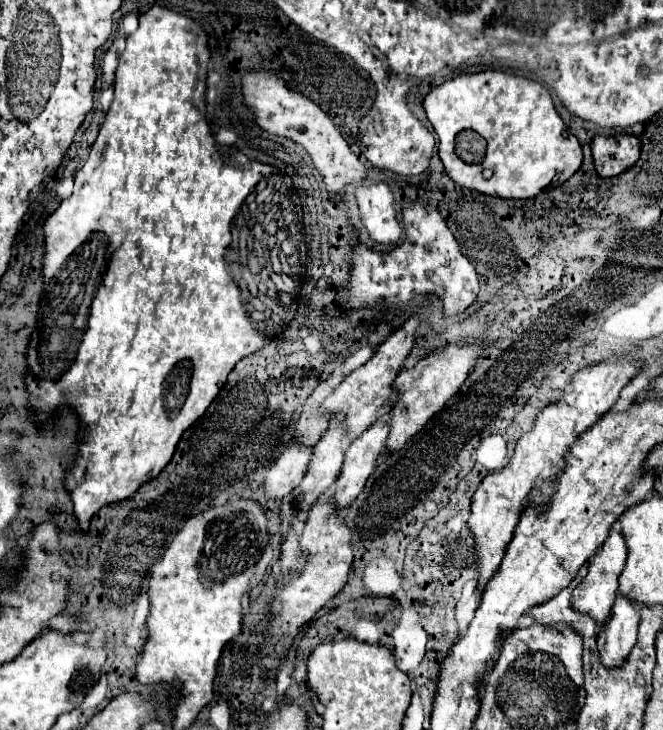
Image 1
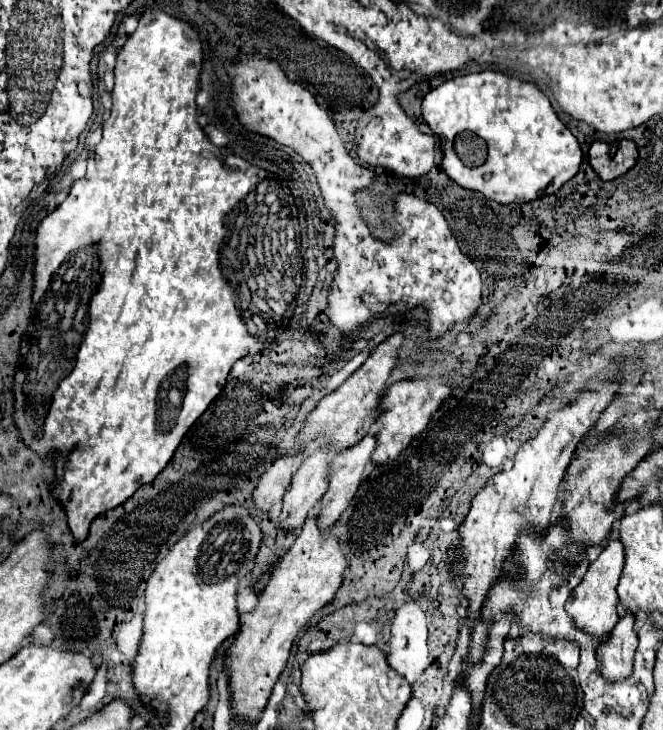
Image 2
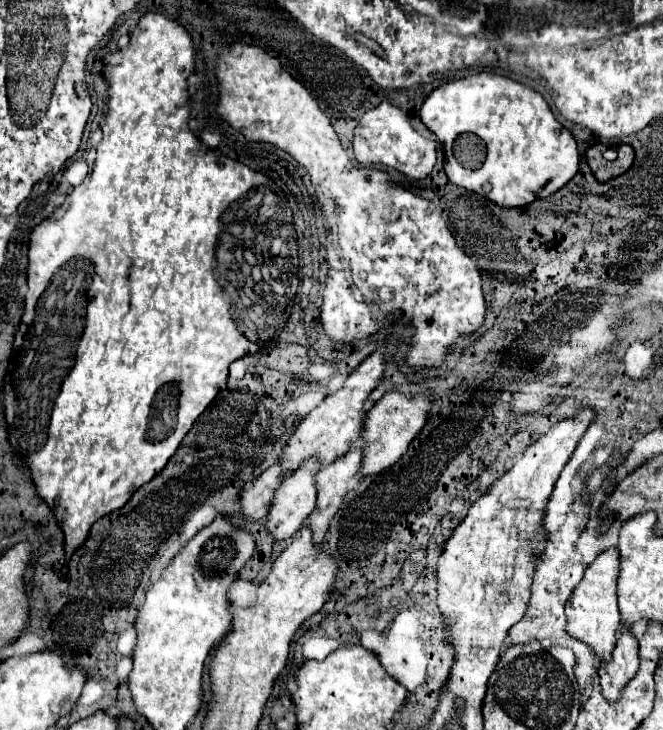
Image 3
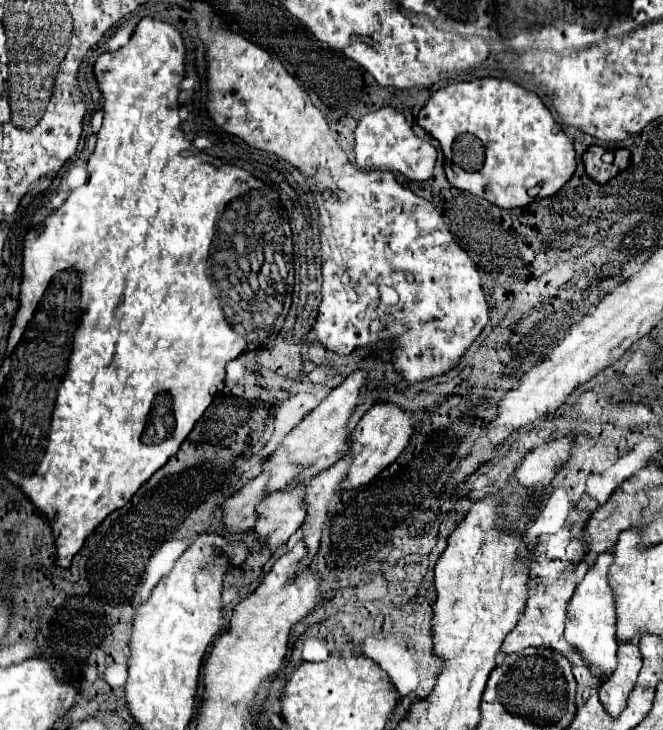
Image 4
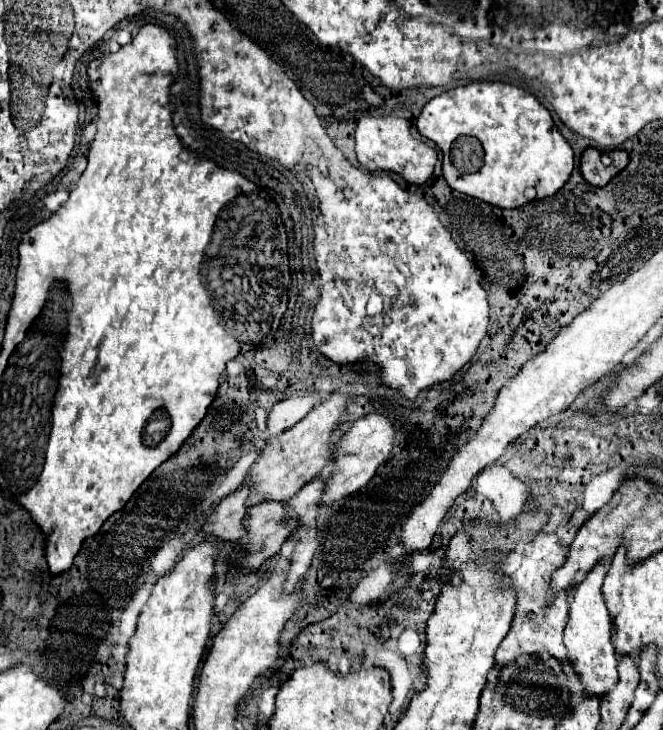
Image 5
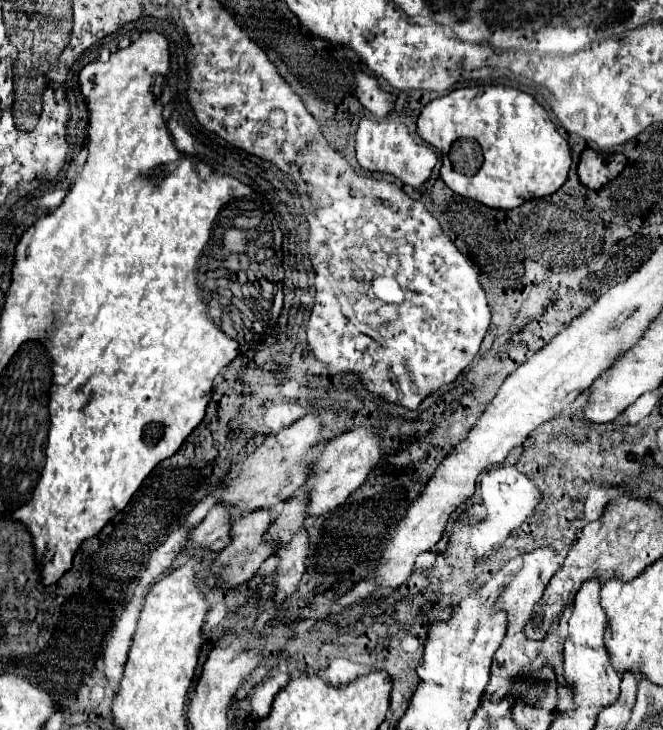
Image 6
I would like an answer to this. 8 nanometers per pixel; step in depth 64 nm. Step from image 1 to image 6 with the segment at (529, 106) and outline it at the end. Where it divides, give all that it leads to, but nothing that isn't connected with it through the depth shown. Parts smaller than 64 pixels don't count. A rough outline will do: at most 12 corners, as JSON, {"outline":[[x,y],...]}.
{"outline":[[508,86],[432,100],[440,178],[510,210],[572,164],[548,112]]}

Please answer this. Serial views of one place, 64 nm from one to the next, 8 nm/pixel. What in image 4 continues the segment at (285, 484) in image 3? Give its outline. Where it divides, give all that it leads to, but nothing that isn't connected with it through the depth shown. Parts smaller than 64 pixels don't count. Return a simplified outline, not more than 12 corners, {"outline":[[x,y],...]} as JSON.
{"outline":[[304,484],[256,506],[262,546],[280,548],[304,522]]}

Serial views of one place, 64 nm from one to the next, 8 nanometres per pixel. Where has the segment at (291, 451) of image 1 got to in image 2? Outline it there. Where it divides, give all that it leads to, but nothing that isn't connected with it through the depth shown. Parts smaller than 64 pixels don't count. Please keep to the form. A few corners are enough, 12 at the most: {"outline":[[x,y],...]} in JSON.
{"outline":[[298,456],[278,458],[252,490],[252,502],[268,512],[282,500]]}

